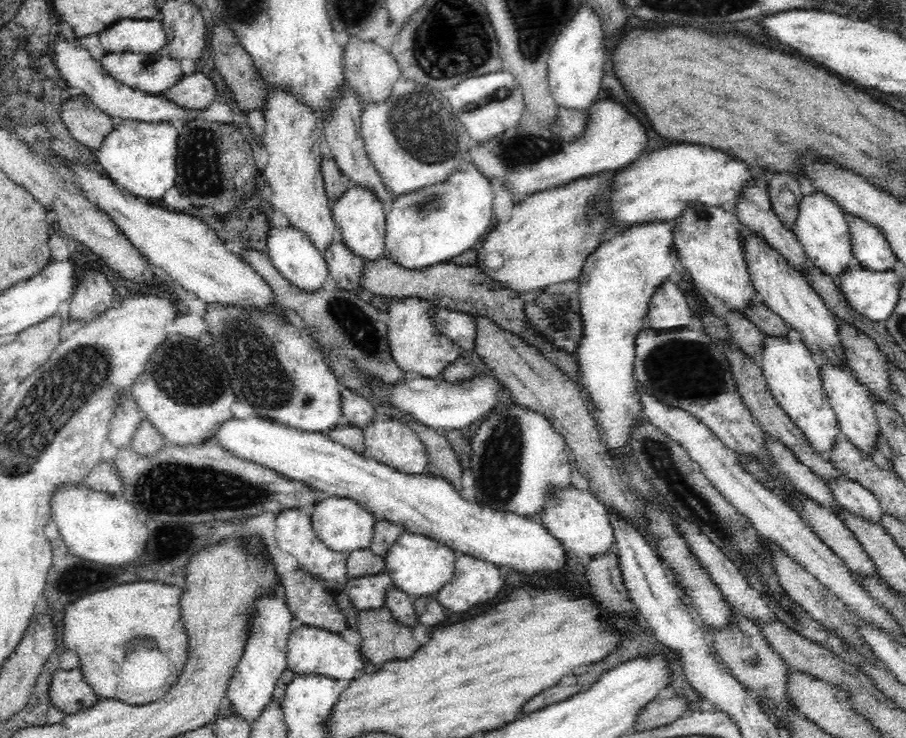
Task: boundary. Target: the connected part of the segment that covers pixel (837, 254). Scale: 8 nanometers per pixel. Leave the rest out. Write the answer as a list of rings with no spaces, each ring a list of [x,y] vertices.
[[[815,192],[802,199],[792,228],[799,242],[802,243],[807,260],[836,279],[853,258],[851,234],[846,218],[848,214],[839,204],[829,196]]]

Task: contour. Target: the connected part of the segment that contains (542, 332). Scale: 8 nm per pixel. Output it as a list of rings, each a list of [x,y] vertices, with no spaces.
[[[550,292],[538,294],[523,309],[523,324],[555,351],[575,355],[584,338],[582,312],[572,312],[569,302]]]

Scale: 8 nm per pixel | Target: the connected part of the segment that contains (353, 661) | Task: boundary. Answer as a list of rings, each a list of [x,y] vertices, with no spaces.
[[[303,624],[290,633],[287,642],[287,669],[276,683],[273,700],[275,704],[281,704],[285,699],[286,687],[295,675],[322,675],[348,684],[362,672],[364,661],[361,648],[347,642],[339,633]]]

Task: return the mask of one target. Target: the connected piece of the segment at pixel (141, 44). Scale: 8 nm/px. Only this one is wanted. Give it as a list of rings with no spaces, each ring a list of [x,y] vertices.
[[[124,17],[114,26],[102,30],[100,44],[105,54],[123,52],[152,53],[166,46],[167,38],[162,21],[155,19],[132,20]]]

